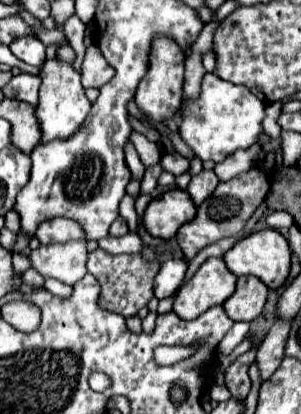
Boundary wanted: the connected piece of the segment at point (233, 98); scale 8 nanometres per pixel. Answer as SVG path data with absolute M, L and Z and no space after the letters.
M205 74L199 96L193 100L185 100L181 106L179 134L201 160L221 162L235 150L249 148L257 142L259 134L263 132L263 118L265 102L261 102L253 92L249 92L245 86L225 82L217 74Z

